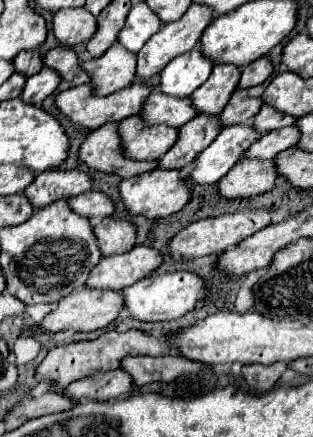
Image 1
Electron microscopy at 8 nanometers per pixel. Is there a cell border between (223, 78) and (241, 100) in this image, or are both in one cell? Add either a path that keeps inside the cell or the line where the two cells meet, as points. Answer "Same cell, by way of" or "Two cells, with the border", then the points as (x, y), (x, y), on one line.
Two cells, with the border (218, 116), (224, 111), (226, 104), (228, 104), (230, 98), (232, 97), (232, 94), (237, 89)

